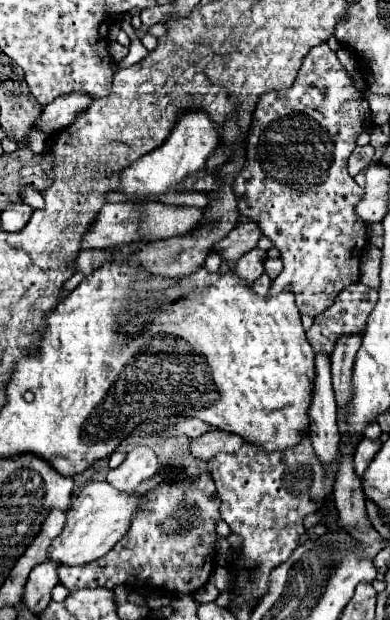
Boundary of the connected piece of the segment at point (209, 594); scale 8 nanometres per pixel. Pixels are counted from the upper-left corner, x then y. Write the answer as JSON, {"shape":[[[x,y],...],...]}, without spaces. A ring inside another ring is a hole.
{"shape":[[[207,583],[207,585],[203,585],[193,597],[195,597],[199,603],[209,603],[209,601],[213,601],[217,595],[219,595],[219,591],[217,591],[211,583]]]}

